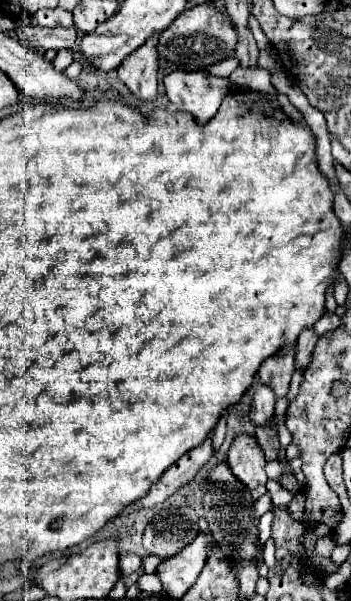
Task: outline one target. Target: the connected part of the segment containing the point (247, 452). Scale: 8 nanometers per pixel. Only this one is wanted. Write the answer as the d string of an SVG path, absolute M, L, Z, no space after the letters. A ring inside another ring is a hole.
M240 434L228 452L228 466L232 474L250 490L252 498L266 494L266 472L264 472L264 452L256 438L250 434Z

